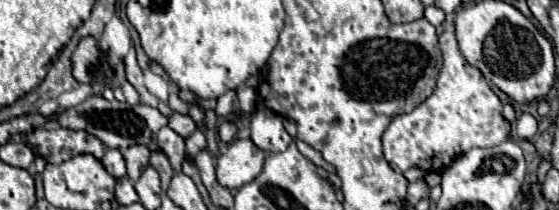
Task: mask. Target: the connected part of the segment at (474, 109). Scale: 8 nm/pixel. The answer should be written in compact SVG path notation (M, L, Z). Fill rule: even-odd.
M444 30L438 36L438 42L442 50L442 68L432 96L412 112L394 116L384 130L382 150L392 170L406 172L416 166L424 172L442 172L474 146L490 148L508 140L510 122L502 116L502 102L488 86L482 72L464 60L454 32Z

